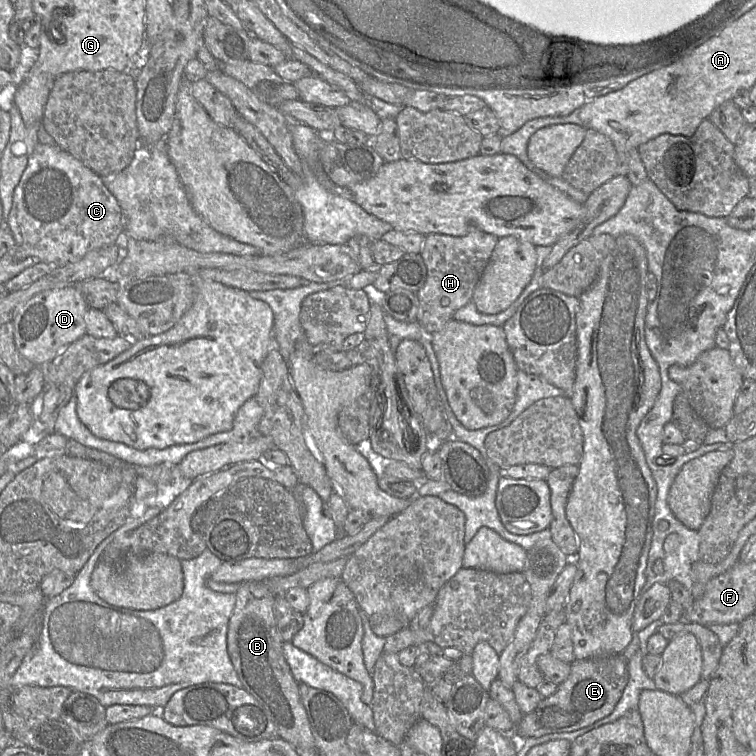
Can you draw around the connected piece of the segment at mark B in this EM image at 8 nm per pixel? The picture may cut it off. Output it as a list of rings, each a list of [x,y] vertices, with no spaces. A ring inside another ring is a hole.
[[[264,581],[243,582],[235,594],[236,603],[228,626],[227,652],[242,688],[260,703],[280,738],[294,748],[315,749],[310,723],[300,699],[298,683],[283,654],[284,641],[274,615],[277,596],[269,590]]]

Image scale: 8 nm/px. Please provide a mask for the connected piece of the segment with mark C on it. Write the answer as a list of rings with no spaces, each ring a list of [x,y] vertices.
[[[38,143],[14,189],[7,226],[16,247],[14,261],[28,257],[60,267],[78,261],[91,250],[115,244],[125,230],[115,196],[102,178],[57,145]]]

